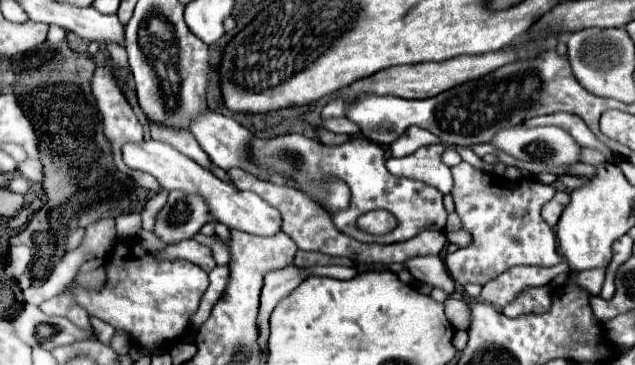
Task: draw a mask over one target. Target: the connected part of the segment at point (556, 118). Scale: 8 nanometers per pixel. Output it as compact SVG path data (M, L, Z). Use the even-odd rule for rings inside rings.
M551 113L547 117L535 117L529 119L527 125L535 127L535 125L559 125L561 129L565 129L577 143L579 147L589 147L589 149L597 149L601 151L609 161L615 161L617 155L605 145L599 143L599 139L593 135L593 131L583 123L583 119L579 119L579 115L573 113Z

